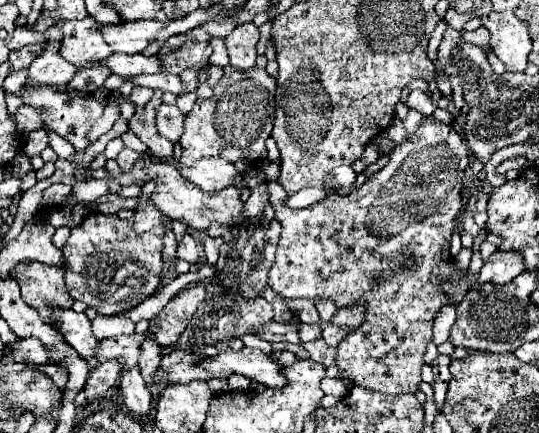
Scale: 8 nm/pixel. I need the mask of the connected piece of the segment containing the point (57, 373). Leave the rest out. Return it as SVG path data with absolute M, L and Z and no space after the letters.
M25 363L25 365L33 367L33 369L39 369L39 371L47 371L47 375L53 379L53 383L61 389L67 383L67 369L61 367L61 365L33 365L33 363Z

